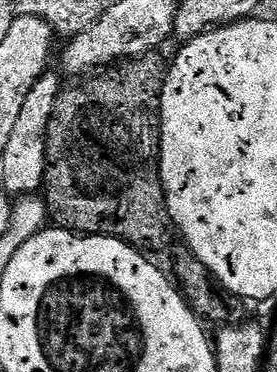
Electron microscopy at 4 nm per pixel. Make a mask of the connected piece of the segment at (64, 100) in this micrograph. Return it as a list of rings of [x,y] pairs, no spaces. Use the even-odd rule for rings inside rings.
[[[137,57],[127,61],[117,62],[115,65],[101,70],[100,75],[96,80],[93,81],[92,87],[88,87],[85,91],[68,91],[65,90],[61,94],[60,98],[56,100],[56,110],[52,114],[52,121],[48,131],[48,144],[49,144],[49,154],[48,154],[48,174],[46,176],[46,192],[48,191],[50,197],[48,196],[48,203],[50,206],[50,211],[53,216],[56,215],[61,224],[67,230],[77,232],[81,235],[108,235],[111,239],[121,239],[123,243],[130,243],[133,247],[137,249],[148,249],[144,247],[164,247],[172,239],[172,231],[174,235],[174,224],[172,221],[172,216],[168,213],[168,198],[164,195],[164,180],[160,178],[160,94],[164,91],[164,81],[166,78],[166,67],[159,63],[158,60],[152,59],[156,57]]]

